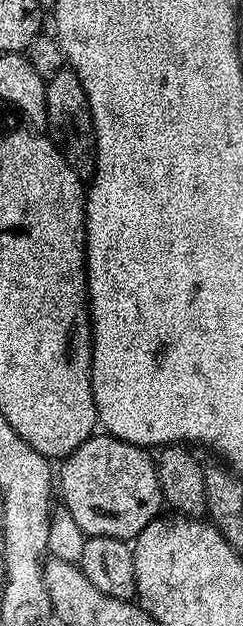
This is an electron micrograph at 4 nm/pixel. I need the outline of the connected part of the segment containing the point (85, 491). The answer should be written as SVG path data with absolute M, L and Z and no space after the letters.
M93 435L86 438L75 451L63 458L58 469L58 497L70 511L84 535L89 537L118 537L135 539L157 517L162 509L158 475L153 454L147 448L131 445L111 435Z

